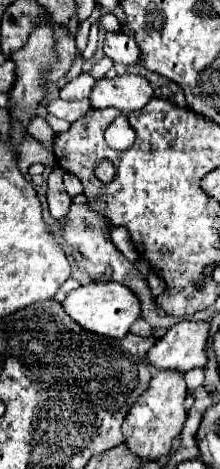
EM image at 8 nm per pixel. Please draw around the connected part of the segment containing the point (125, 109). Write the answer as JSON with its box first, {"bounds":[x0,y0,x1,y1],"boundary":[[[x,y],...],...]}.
{"bounds":[89,74,153,116],"boundary":[[[123,74],[113,80],[101,78],[89,94],[93,108],[117,108],[125,116],[133,110],[141,110],[153,98],[153,86],[139,74]]]}

